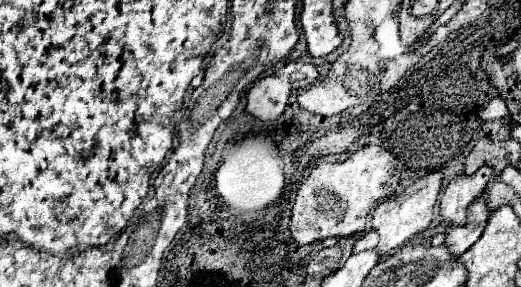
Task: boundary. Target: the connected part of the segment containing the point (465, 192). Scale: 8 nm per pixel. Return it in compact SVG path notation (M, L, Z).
M479 168L473 176L457 176L443 190L441 198L441 216L447 224L465 226L469 216L469 206L485 192L491 180L489 168Z

